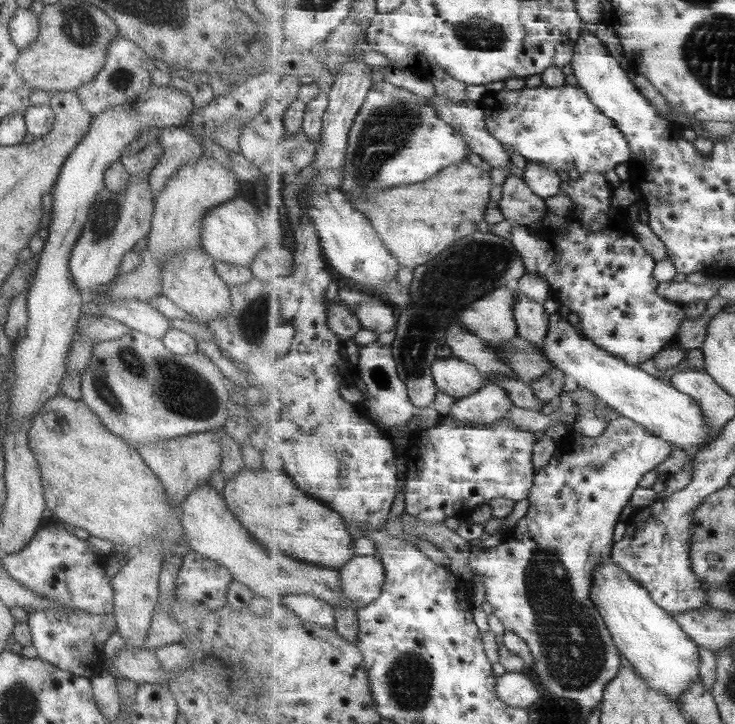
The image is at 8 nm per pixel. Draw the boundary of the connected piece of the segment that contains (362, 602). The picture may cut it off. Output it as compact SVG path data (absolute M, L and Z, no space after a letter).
M373 555L356 556L340 570L346 598L339 609L359 608L375 602L385 588L387 571L384 562Z

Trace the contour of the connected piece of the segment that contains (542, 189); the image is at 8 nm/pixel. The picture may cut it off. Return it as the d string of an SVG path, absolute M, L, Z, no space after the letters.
M527 162L524 171L524 180L541 198L551 198L562 192L564 179L562 173L543 164Z

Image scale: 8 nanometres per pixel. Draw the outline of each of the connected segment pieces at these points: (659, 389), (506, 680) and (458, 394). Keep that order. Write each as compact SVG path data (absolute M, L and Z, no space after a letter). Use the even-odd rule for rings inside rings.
M558 312L550 315L549 334L541 352L553 367L563 370L574 386L593 392L603 404L641 424L651 435L660 436L687 453L712 441L711 430L697 399L602 350L591 339L585 338L578 326L570 324Z
M522 671L505 672L499 676L496 691L500 699L521 708L533 706L541 698L541 692L539 692L535 680L531 680L526 672Z
M457 357L438 359L432 366L438 390L457 400L485 388L485 379L472 363Z

